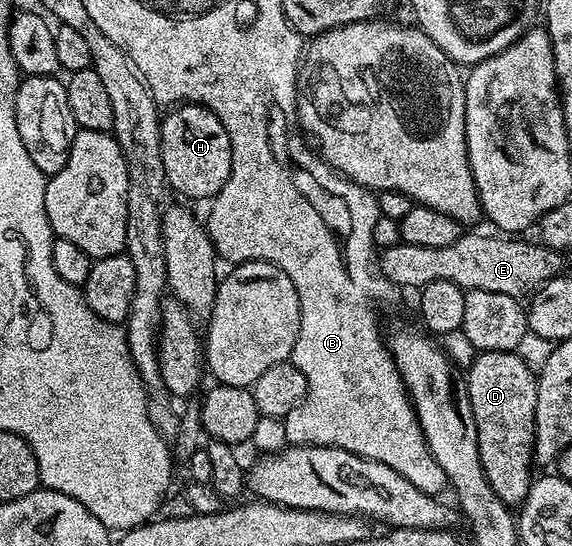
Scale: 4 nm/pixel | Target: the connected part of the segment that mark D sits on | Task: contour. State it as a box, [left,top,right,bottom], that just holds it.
[466,352,537,505]

